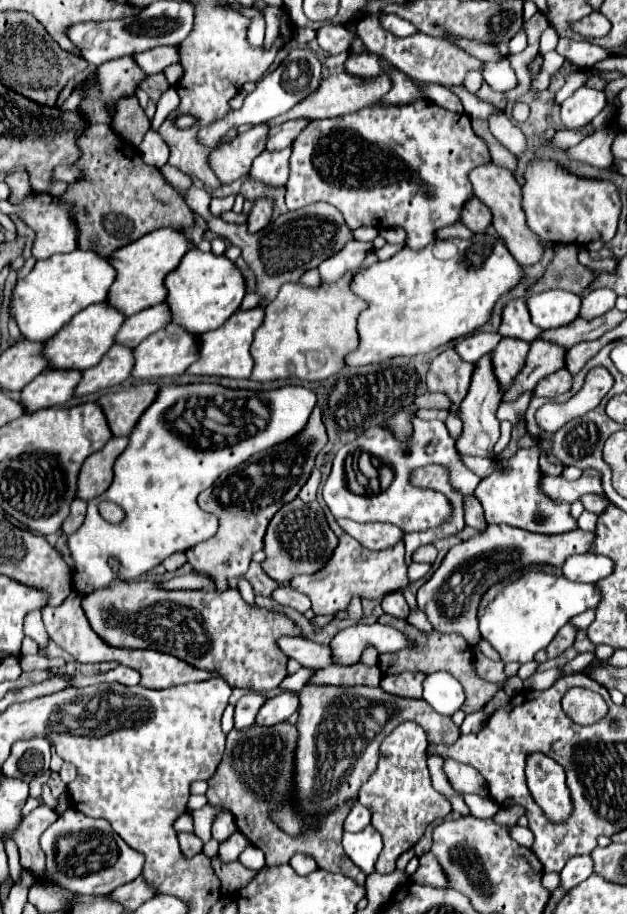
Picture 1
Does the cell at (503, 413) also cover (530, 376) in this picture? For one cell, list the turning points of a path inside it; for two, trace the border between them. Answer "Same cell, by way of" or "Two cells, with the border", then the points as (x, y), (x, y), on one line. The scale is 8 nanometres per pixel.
Two cells, with the border (502, 402), (510, 403), (514, 400), (517, 400), (520, 396), (522, 396), (522, 394), (532, 392)

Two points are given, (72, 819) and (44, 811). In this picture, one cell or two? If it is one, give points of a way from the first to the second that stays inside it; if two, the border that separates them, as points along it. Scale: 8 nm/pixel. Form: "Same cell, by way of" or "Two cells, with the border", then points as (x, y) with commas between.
Two cells, with the border (46, 880), (47, 867), (45, 867), (45, 854), (42, 850), (40, 840), (42, 834), (48, 829), (48, 826), (51, 826), (58, 819), (58, 816)

